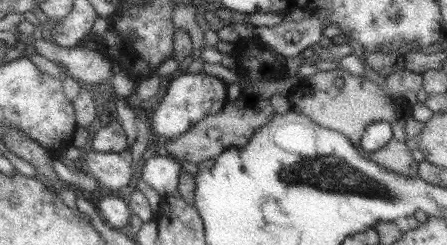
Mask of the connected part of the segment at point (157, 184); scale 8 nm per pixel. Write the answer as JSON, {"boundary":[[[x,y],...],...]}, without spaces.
{"boundary":[[[154,156],[144,160],[140,182],[148,184],[160,197],[175,192],[180,174],[179,160],[167,156]]]}

